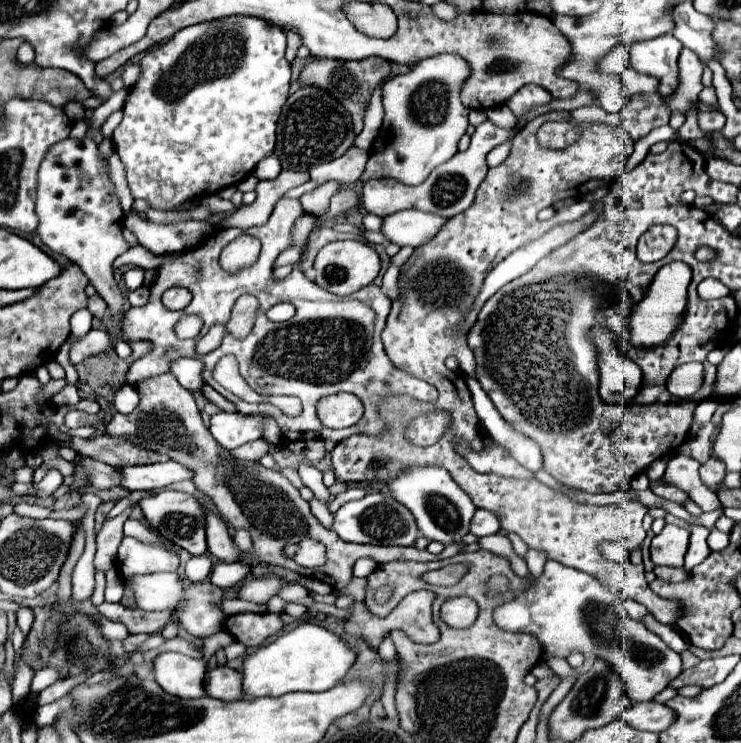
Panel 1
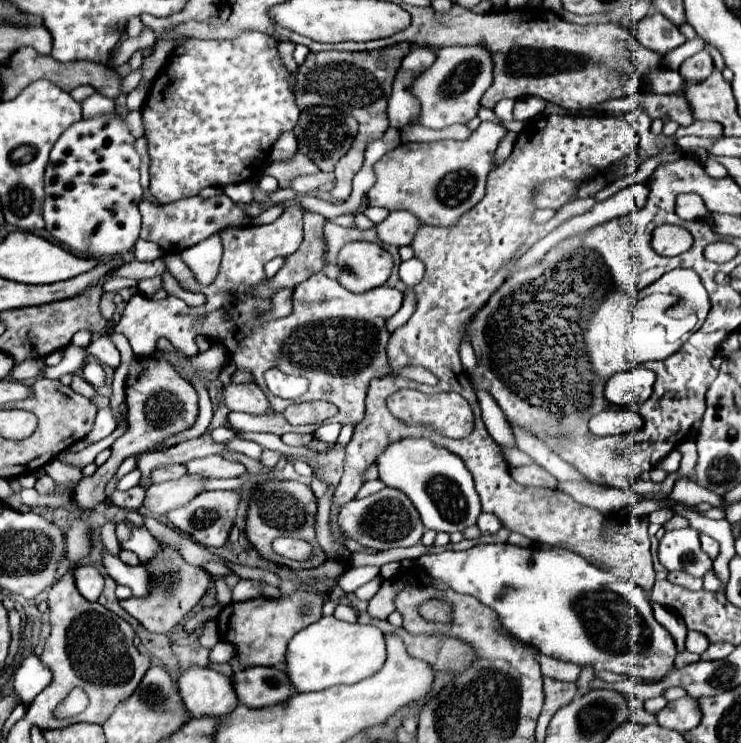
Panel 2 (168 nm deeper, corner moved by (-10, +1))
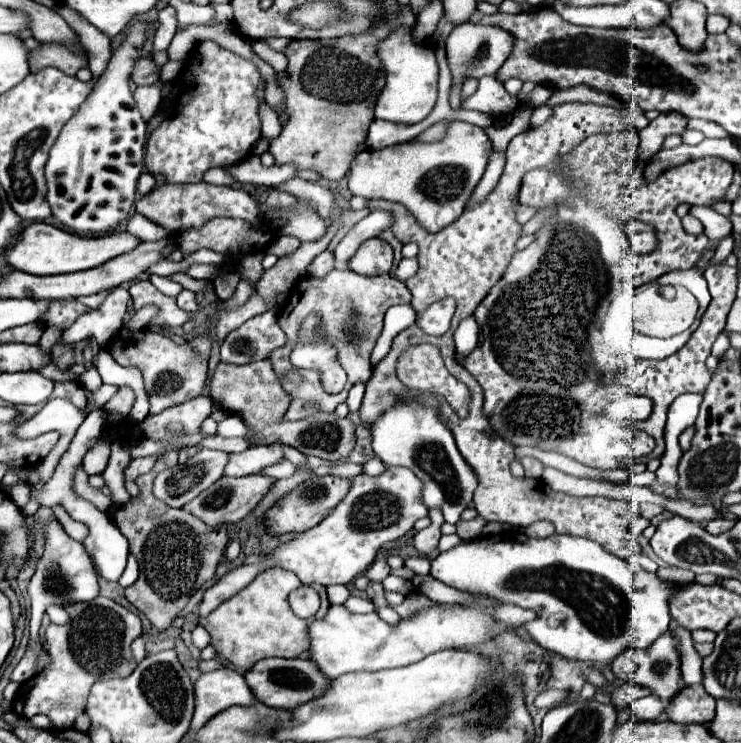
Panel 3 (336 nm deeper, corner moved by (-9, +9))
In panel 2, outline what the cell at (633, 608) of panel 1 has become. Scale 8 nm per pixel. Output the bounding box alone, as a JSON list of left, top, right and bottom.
[653,604,687,652]

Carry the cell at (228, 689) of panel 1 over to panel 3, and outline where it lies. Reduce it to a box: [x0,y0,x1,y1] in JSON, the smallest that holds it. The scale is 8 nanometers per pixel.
[244,658,330,710]

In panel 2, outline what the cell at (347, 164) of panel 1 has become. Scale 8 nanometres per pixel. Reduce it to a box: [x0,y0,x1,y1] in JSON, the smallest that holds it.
[291,172,335,194]

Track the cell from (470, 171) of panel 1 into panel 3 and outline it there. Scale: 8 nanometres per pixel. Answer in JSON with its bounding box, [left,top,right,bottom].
[348,122,492,232]

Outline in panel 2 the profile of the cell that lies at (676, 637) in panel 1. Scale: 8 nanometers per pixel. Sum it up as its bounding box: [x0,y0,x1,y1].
[685,630,709,654]

